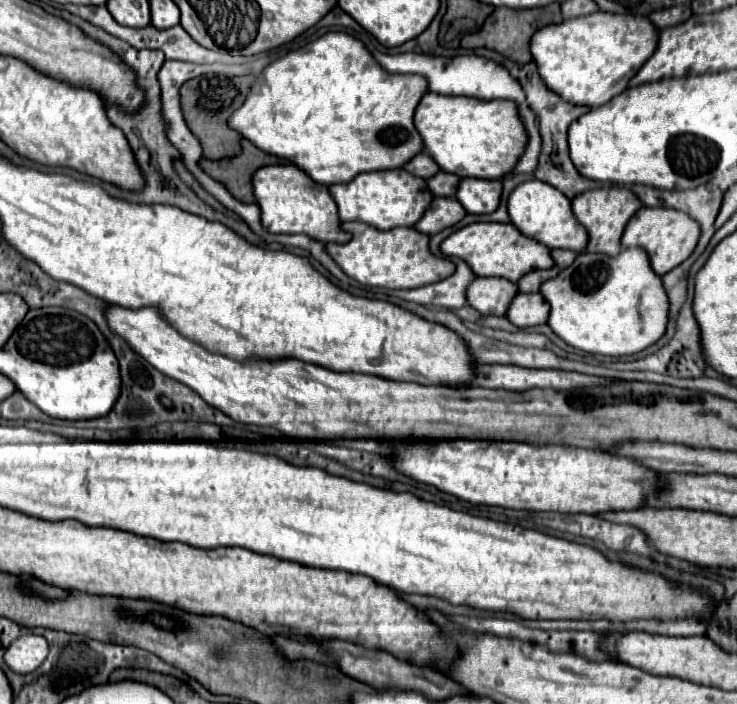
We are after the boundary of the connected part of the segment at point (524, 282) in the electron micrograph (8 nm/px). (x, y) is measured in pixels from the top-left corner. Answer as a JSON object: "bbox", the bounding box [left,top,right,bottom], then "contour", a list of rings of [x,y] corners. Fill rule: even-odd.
{"bbox":[517,266,559,292],"contour":[[[553,266],[549,270],[533,270],[529,274],[525,274],[517,286],[519,286],[519,292],[539,292],[539,286],[545,282],[545,280],[551,280],[559,274],[559,268]]]}

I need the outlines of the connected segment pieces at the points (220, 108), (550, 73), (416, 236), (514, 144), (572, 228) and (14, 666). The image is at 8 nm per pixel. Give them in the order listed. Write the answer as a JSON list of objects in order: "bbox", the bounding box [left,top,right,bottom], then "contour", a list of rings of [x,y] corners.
[{"bbox":[181,74,255,160],"contour":[[[255,74],[249,76],[199,76],[181,86],[181,108],[191,132],[201,140],[203,154],[209,160],[221,160],[237,156],[241,152],[241,136],[227,126],[229,116],[241,102],[245,102],[249,86],[253,84]]]},{"bbox":[531,12,659,106],"contour":[[[595,12],[591,16],[581,16],[581,18],[571,18],[563,20],[561,24],[551,24],[541,30],[537,30],[531,38],[531,54],[533,60],[539,66],[539,74],[543,82],[563,96],[567,102],[583,104],[583,106],[603,106],[609,102],[613,96],[621,94],[629,80],[637,74],[637,70],[643,66],[645,60],[655,52],[659,42],[659,30],[649,22],[647,16],[635,16],[635,14],[605,14],[605,12]]]},{"bbox":[327,222,455,288],"contour":[[[343,222],[343,230],[351,232],[353,238],[347,244],[327,244],[327,252],[331,258],[343,268],[345,274],[355,278],[367,286],[381,286],[381,288],[419,288],[433,282],[439,282],[453,274],[455,264],[447,258],[437,258],[429,250],[429,236],[421,234],[415,228],[393,228],[393,230],[377,230],[365,222]]]},{"bbox":[415,92,527,178],"contour":[[[427,92],[417,106],[415,126],[425,142],[425,150],[441,170],[461,178],[501,178],[517,166],[527,146],[527,130],[517,104],[511,100],[477,100]]]},{"bbox":[507,180,589,252],"contour":[[[529,180],[519,184],[507,202],[509,208],[509,216],[511,222],[529,238],[545,244],[547,248],[565,248],[565,250],[573,250],[573,252],[583,252],[589,236],[585,226],[581,226],[571,210],[571,200],[565,198],[565,194],[561,194],[557,188],[547,186],[545,182],[537,182],[537,180]]]},{"bbox":[5,636,47,674],"contour":[[[21,636],[5,650],[5,664],[17,674],[29,674],[47,658],[47,640],[43,636]]]}]

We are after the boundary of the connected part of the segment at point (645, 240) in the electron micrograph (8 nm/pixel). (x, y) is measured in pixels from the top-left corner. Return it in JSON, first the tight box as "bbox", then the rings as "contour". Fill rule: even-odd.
{"bbox":[621,206,701,276],"contour":[[[643,206],[629,220],[629,224],[623,232],[621,244],[623,246],[641,246],[641,248],[645,248],[649,258],[651,258],[653,270],[659,276],[663,276],[663,274],[671,272],[675,266],[679,266],[681,262],[685,262],[691,256],[691,252],[697,246],[699,234],[701,234],[699,224],[693,218],[689,218],[689,214],[673,210],[673,208],[647,208],[647,206]]]}

